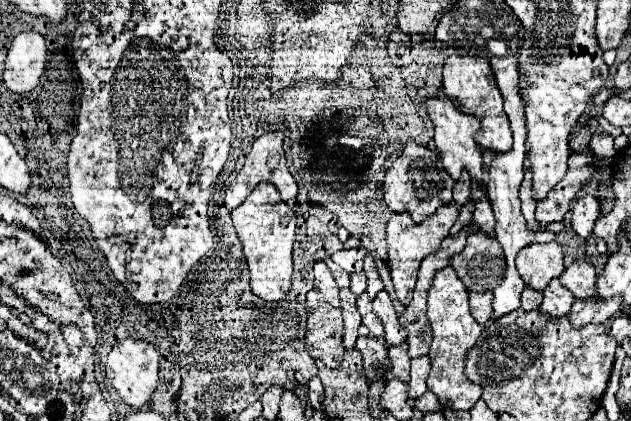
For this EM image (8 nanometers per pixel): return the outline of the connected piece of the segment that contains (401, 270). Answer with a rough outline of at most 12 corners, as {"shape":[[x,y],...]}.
{"shape":[[454,204],[424,224],[394,214],[386,226],[396,298],[412,300],[420,262],[440,248],[458,216]]}

